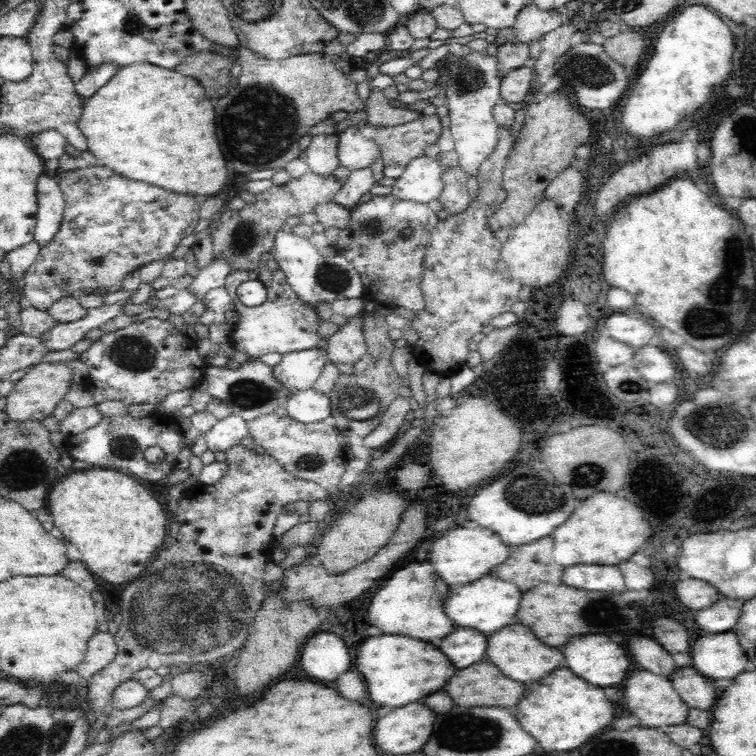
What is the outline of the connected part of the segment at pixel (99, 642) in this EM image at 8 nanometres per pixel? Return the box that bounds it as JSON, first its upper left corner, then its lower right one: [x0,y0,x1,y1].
[68,631,118,680]

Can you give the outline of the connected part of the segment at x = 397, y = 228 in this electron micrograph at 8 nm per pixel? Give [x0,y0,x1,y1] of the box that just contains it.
[334,195,438,313]

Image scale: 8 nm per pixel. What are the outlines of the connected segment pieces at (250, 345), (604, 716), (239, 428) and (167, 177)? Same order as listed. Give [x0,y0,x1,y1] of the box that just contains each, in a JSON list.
[[226,252,321,358],[514,668,614,752],[204,414,249,453],[78,63,228,196]]

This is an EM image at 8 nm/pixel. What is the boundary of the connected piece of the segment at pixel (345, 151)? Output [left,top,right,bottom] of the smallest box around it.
[338,125,382,171]

